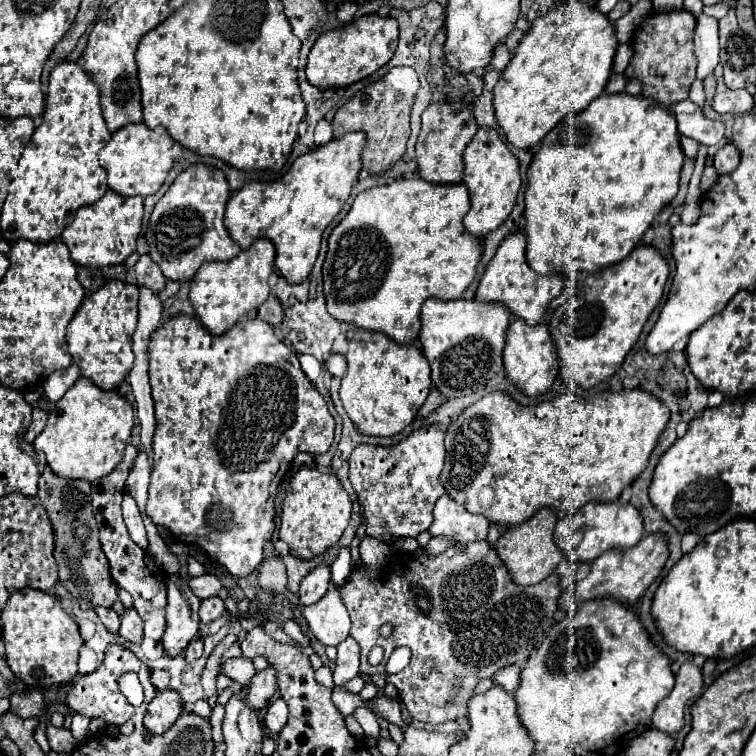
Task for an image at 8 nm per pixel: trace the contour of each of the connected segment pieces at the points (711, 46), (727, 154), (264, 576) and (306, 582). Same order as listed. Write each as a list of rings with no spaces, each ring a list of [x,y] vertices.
[[[706,14],[698,16],[694,50],[696,50],[696,58],[698,58],[698,78],[704,80],[708,74],[714,72],[716,64],[720,62],[718,20],[716,18],[710,18]]]
[[[726,142],[714,156],[714,168],[718,174],[728,174],[732,172],[740,162],[740,152],[732,142]]]
[[[272,556],[268,560],[262,562],[262,566],[258,568],[258,582],[260,588],[274,592],[274,594],[282,594],[286,596],[288,592],[288,582],[286,582],[286,568],[284,562],[278,556]]]
[[[320,564],[316,570],[312,570],[308,576],[304,576],[302,584],[300,584],[300,602],[310,606],[314,602],[318,602],[326,590],[330,586],[330,566],[328,564]]]

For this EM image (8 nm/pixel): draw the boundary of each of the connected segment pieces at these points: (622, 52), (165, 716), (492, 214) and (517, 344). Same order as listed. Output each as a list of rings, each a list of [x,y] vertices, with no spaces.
[[[620,44],[620,46],[616,48],[616,54],[614,54],[612,72],[614,72],[614,74],[622,74],[622,72],[626,70],[630,58],[632,58],[632,46],[630,46],[630,44]]]
[[[172,690],[156,692],[154,700],[148,704],[148,710],[144,714],[144,728],[150,736],[164,734],[180,716],[182,702],[180,696]]]
[[[478,128],[476,136],[464,150],[464,184],[468,186],[470,194],[470,210],[464,216],[464,228],[472,236],[484,238],[510,216],[516,194],[522,186],[520,178],[520,164],[516,156],[508,150],[508,146],[500,140],[498,132],[492,128]]]
[[[522,320],[510,322],[506,334],[506,346],[504,346],[504,372],[506,378],[530,398],[536,398],[550,388],[554,378],[558,376],[558,356],[550,340],[550,332],[544,324],[532,328]]]

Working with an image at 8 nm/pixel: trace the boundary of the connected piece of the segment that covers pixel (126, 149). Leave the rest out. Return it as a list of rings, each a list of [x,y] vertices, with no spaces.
[[[128,124],[112,134],[112,140],[98,152],[100,166],[108,172],[108,186],[120,196],[150,196],[160,190],[170,168],[172,168],[172,146],[170,134],[160,128],[146,128],[146,124]]]

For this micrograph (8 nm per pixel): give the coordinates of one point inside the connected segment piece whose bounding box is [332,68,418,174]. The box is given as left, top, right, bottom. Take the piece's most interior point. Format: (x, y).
(382, 110)

